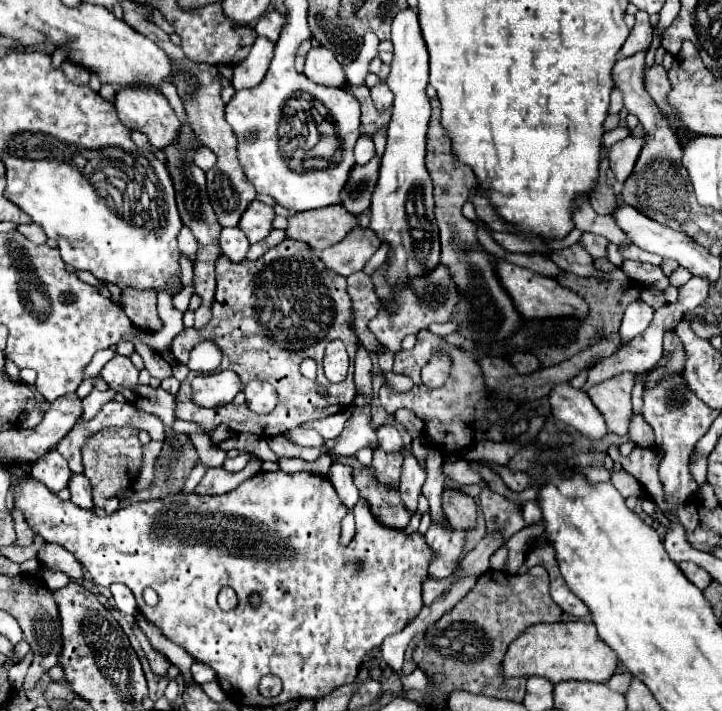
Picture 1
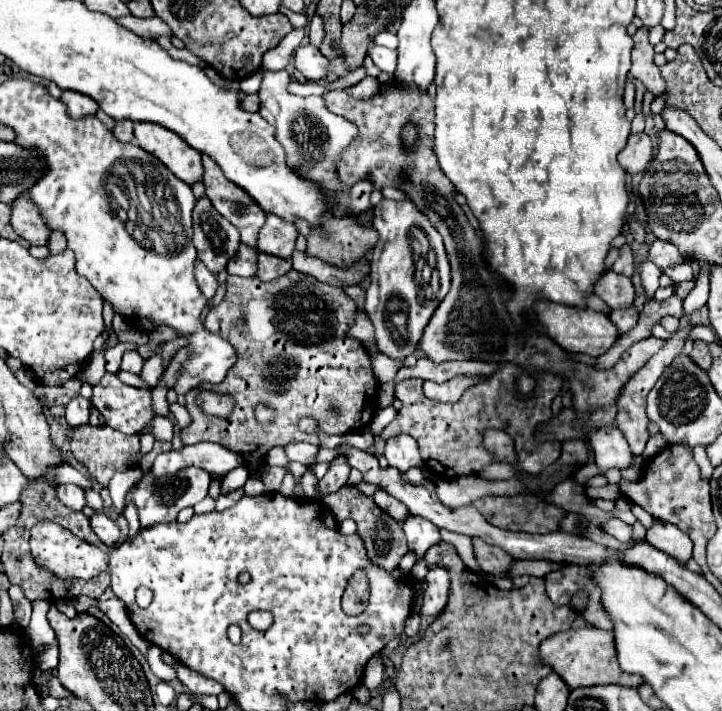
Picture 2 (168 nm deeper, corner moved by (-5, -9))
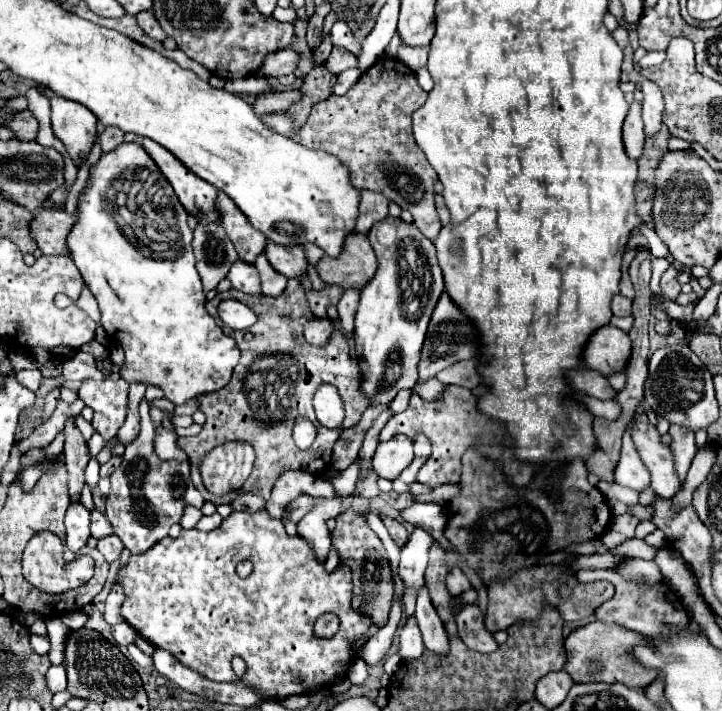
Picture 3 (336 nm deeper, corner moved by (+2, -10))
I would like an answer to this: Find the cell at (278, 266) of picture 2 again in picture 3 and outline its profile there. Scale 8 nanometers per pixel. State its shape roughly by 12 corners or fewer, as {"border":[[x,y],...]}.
{"border":[[259,254],[255,268],[261,276],[261,292],[279,296],[287,278]]}

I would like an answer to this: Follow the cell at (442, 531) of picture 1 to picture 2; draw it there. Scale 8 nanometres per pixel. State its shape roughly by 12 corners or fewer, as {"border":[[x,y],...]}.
{"border":[[444,567],[426,575],[422,615],[440,615],[450,591]]}

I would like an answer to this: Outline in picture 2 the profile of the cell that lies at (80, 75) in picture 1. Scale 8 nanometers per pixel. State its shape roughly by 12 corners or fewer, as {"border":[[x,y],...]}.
{"border":[[64,91],[60,99],[72,119],[96,115],[98,103]]}

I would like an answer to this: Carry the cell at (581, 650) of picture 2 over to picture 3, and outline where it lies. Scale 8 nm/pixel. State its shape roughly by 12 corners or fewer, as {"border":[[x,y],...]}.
{"border":[[591,622],[573,630],[565,672],[573,682],[643,690],[657,674],[629,650],[641,634]]}

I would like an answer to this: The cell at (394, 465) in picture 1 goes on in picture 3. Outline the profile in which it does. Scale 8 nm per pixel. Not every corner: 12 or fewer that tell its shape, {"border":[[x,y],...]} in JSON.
{"border":[[381,516],[389,536],[403,546],[409,538],[405,526],[389,516]]}

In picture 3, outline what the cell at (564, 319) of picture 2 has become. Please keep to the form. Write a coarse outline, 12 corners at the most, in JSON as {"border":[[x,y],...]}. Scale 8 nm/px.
{"border":[[605,324],[589,336],[581,364],[607,376],[623,370],[631,342]]}

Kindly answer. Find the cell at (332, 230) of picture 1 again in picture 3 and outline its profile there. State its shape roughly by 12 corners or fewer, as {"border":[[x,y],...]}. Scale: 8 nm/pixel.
{"border":[[351,232],[339,258],[315,268],[325,284],[363,288],[377,270],[365,234]]}

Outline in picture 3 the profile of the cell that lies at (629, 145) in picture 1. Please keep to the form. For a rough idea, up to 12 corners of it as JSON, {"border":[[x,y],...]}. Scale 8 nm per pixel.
{"border":[[633,102],[623,124],[623,144],[629,158],[645,150],[641,104]]}

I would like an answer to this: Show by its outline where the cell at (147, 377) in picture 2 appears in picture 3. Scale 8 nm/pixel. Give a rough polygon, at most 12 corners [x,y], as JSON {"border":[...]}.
{"border":[[141,432],[111,474],[105,516],[141,554],[203,506],[189,462],[161,462]]}

